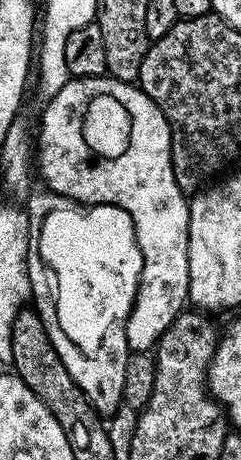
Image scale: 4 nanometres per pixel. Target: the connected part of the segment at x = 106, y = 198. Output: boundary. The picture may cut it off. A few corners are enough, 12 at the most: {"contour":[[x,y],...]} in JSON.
{"contour":[[74,78],[44,103],[55,194],[131,216],[130,351],[189,302],[189,204],[140,85]]}

